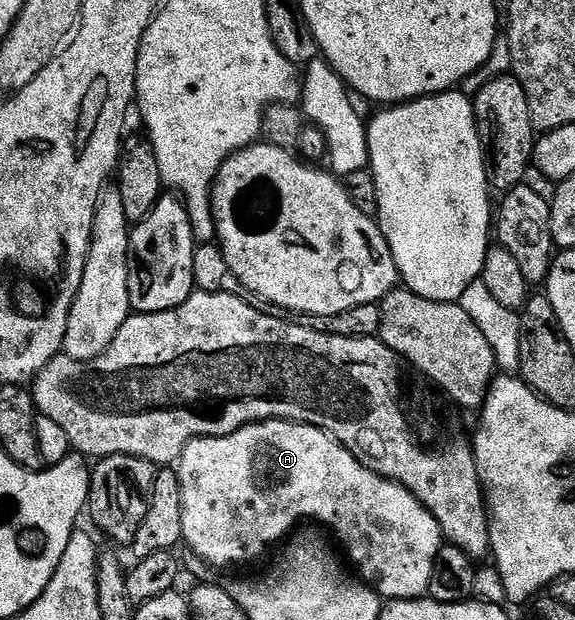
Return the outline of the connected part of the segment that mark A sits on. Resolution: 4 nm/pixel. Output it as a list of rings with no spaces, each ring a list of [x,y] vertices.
[[[271,418],[269,422],[255,422],[249,426],[243,426],[238,432],[227,434],[221,438],[195,438],[182,452],[178,463],[178,473],[182,484],[182,532],[184,542],[191,553],[197,554],[209,567],[216,566],[244,566],[247,562],[256,562],[264,553],[268,546],[275,542],[283,543],[304,522],[307,518],[313,518],[321,527],[329,526],[336,533],[335,541],[344,545],[343,553],[348,553],[347,561],[356,565],[355,573],[363,581],[367,582],[381,599],[395,600],[397,598],[422,598],[427,595],[430,576],[434,572],[434,560],[438,556],[440,547],[445,541],[444,533],[440,530],[438,520],[426,507],[421,504],[404,486],[392,482],[388,478],[383,478],[380,474],[368,467],[354,457],[354,455],[341,444],[338,439],[317,426],[311,426],[305,422],[290,422],[286,418]]]

